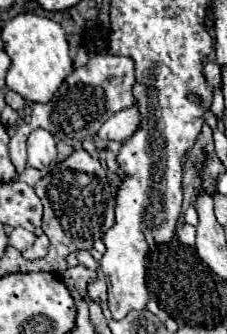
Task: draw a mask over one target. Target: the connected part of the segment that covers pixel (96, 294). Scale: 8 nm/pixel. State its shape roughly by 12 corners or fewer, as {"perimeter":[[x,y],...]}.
{"perimeter":[[105,276],[89,284],[91,300],[99,302],[107,312]]}

